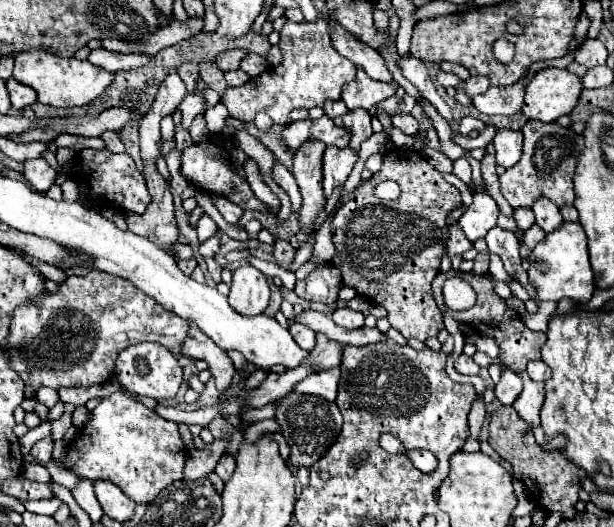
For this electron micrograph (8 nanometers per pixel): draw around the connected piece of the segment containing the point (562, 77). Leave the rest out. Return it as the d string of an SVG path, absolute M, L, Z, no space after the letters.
M540 69L530 85L526 87L526 97L522 113L528 119L552 123L562 115L570 115L582 93L582 81L566 69Z

